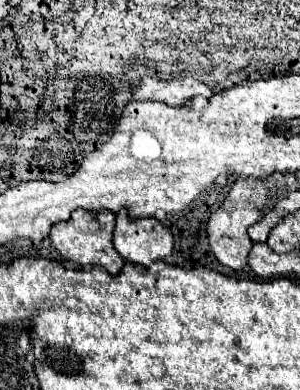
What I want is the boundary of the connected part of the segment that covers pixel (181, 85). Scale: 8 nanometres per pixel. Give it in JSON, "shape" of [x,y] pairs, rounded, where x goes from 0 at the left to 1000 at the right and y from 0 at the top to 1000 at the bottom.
{"shape":[[[473,197],[473,208],[440,233],[440,254],[447,259],[513,254],[513,259],[547,259],[567,274],[607,274],[653,244],[700,254],[720,238],[733,233],[700,228],[687,213],[667,213],[647,197],[607,197],[607,203],[567,203],[567,208],[527,203],[527,197]]]}

